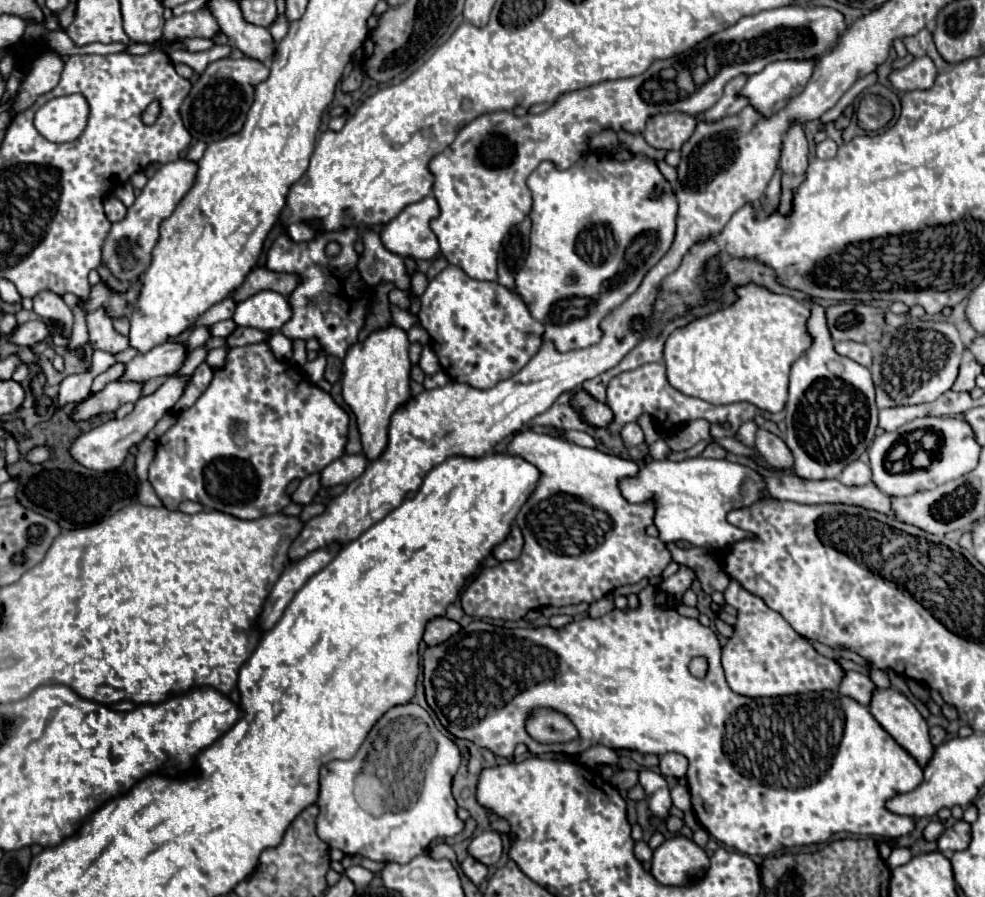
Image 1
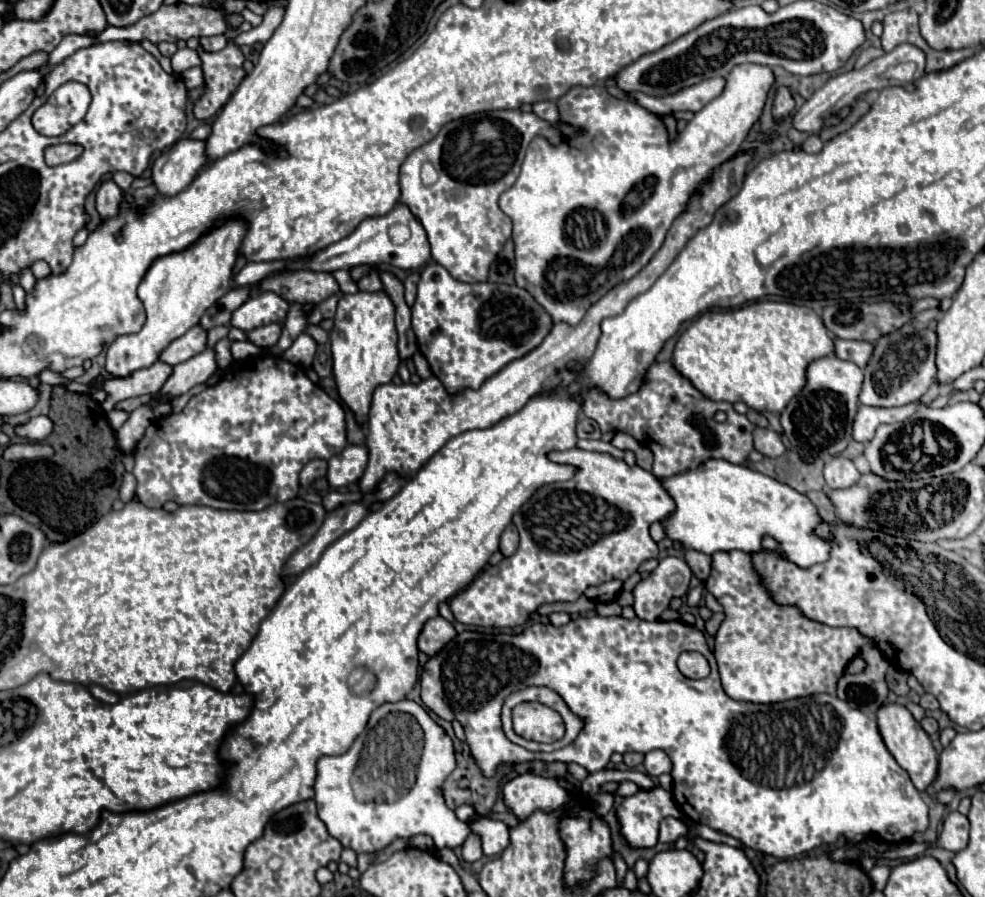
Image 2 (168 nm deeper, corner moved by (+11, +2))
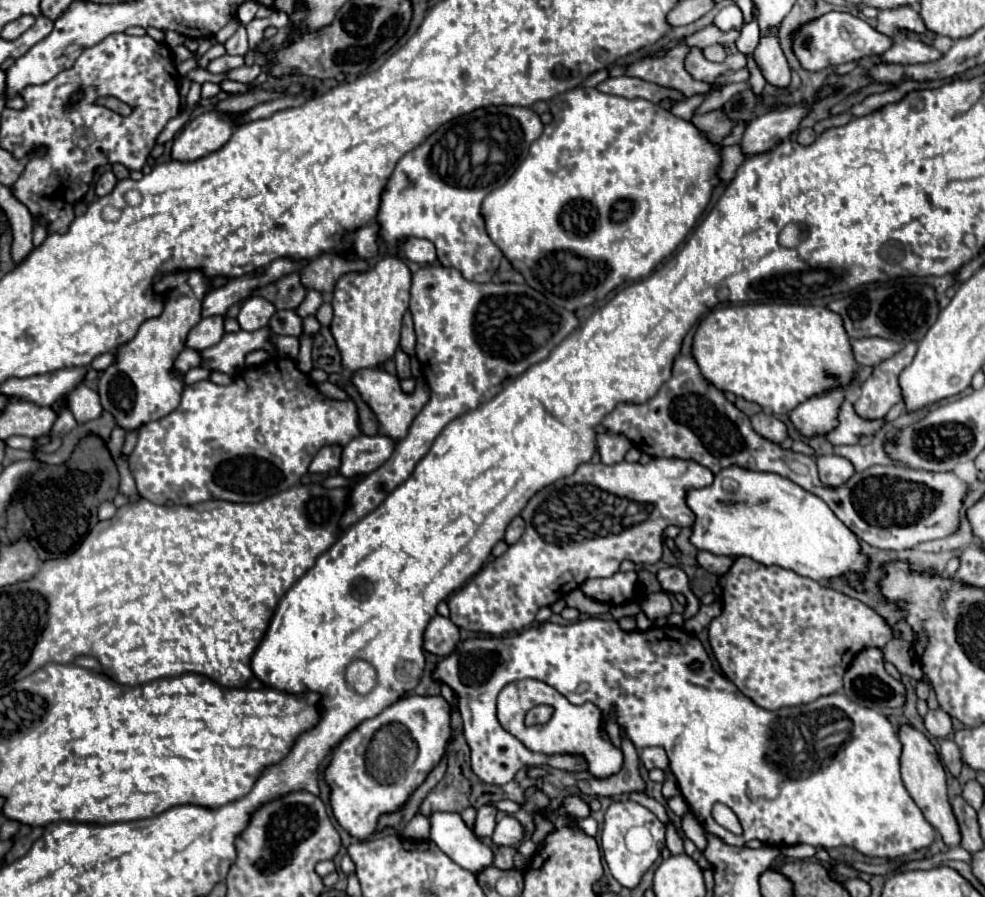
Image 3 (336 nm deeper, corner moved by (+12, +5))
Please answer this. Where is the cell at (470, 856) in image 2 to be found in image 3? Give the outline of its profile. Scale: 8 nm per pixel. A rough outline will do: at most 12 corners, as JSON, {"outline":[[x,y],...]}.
{"outline":[[492,803],[476,811],[476,837],[494,833],[498,809]]}

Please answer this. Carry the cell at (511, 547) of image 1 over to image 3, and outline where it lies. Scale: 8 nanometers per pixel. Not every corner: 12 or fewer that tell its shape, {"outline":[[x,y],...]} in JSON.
{"outline":[[518,515],[508,525],[504,541],[508,545],[522,537],[524,519]]}

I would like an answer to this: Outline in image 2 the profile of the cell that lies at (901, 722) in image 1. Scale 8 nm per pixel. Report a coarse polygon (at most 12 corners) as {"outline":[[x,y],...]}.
{"outline":[[883,704],[877,724],[887,750],[923,792],[937,752],[901,704]]}

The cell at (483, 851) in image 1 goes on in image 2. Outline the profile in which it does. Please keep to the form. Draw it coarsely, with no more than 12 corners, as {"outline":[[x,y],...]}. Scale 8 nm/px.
{"outline":[[473,818],[469,828],[481,838],[485,856],[503,852],[509,828],[499,820]]}

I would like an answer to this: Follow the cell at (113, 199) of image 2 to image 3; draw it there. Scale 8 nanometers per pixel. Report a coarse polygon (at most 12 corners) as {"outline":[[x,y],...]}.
{"outline":[[112,171],[102,173],[96,183],[98,197],[108,195],[116,185]]}

